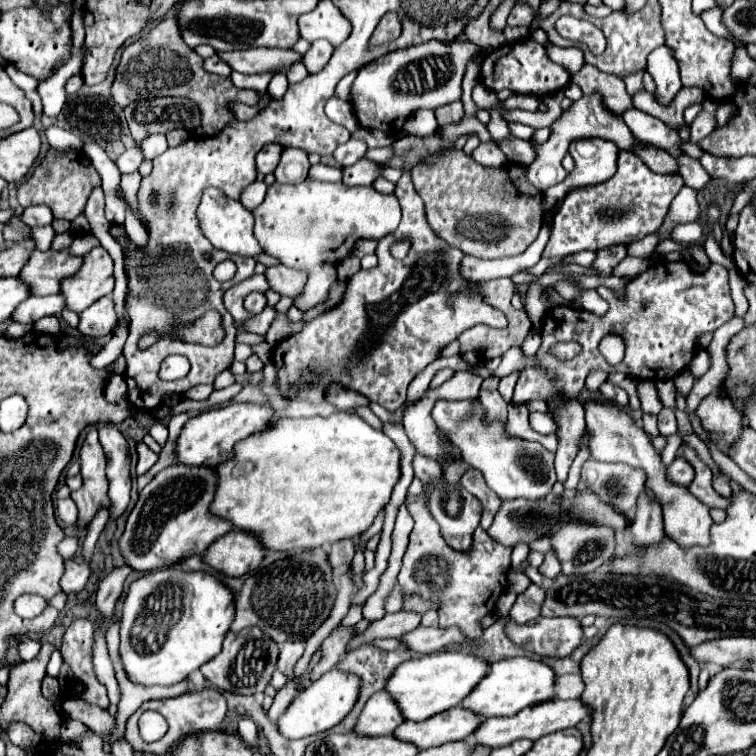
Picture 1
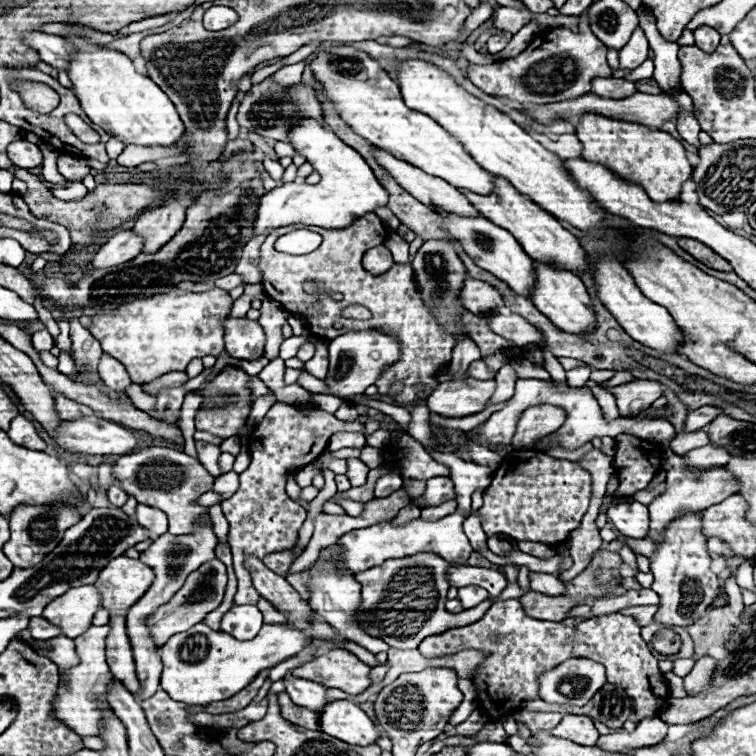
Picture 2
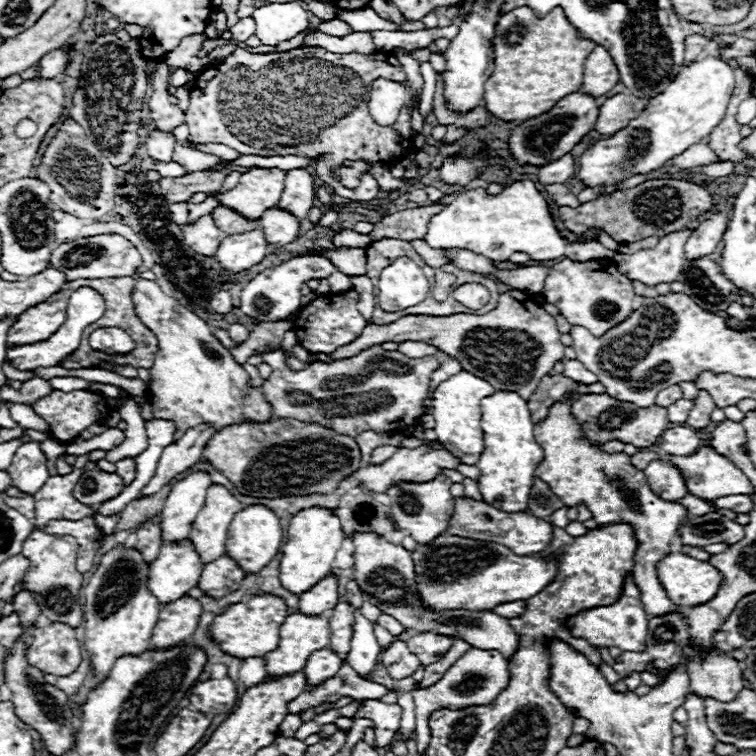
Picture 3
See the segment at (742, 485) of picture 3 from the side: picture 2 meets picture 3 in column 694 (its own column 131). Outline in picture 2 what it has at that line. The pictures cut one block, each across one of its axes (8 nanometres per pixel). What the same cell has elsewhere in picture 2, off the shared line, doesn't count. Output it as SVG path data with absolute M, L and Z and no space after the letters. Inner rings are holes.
M150 446L150 448L136 450L134 454L126 454L126 456L118 458L112 474L120 482L122 490L126 490L128 496L134 496L138 502L166 512L169 522L168 531L176 536L194 532L194 526L198 520L210 518L208 508L196 504L196 500L204 492L212 490L214 476L210 476L196 458L184 454L176 448Z

